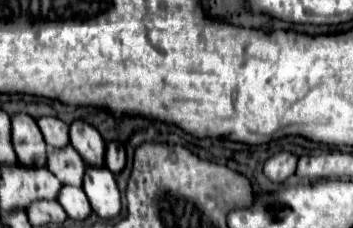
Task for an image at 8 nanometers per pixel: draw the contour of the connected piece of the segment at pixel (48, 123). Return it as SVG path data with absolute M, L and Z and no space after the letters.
M42 117L38 119L38 127L44 135L44 141L50 147L66 147L70 145L70 131L68 125L56 117Z

